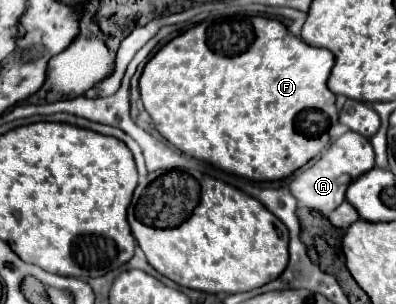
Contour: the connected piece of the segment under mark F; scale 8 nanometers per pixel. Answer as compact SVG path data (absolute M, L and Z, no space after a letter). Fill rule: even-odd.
M230 16L230 18L218 18L218 20L206 20L202 24L196 24L188 28L186 32L172 38L166 46L162 46L144 66L144 72L140 76L140 96L144 102L146 112L152 118L154 128L180 152L204 160L208 164L214 164L230 174L254 180L254 182L268 182L268 180L282 180L288 178L292 172L296 172L300 166L304 166L310 158L314 158L326 144L328 144L328 130L338 122L338 110L336 110L336 96L328 90L326 80L330 76L330 70L334 66L334 56L330 50L314 48L302 42L302 38L288 32L288 28L274 20L264 16Z

